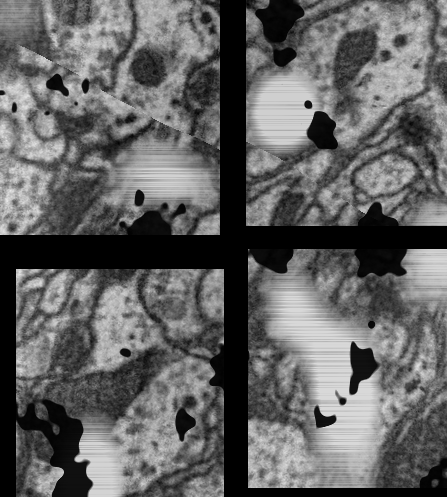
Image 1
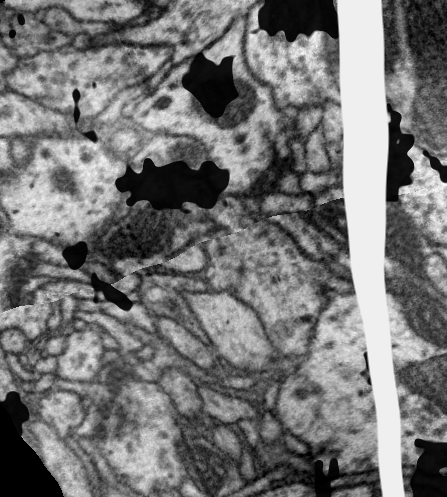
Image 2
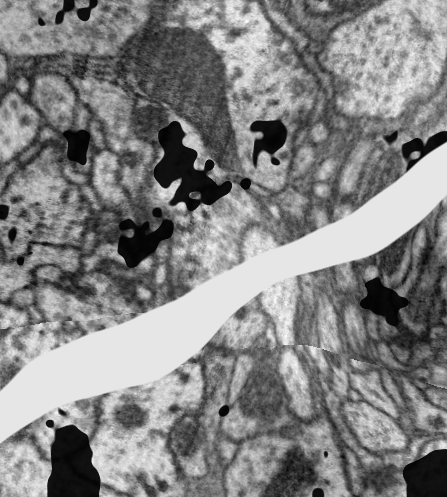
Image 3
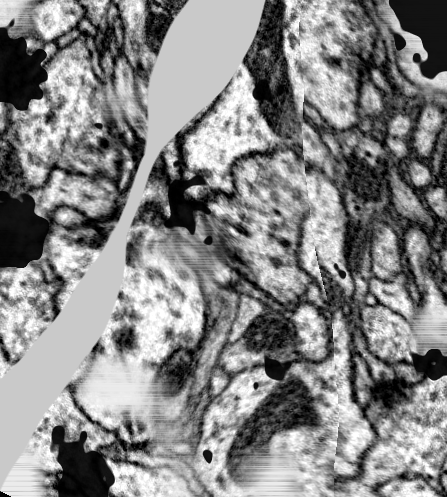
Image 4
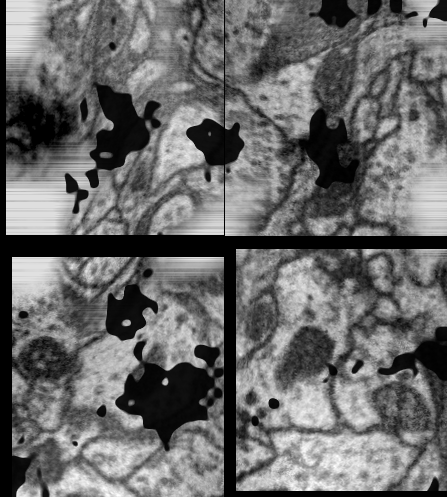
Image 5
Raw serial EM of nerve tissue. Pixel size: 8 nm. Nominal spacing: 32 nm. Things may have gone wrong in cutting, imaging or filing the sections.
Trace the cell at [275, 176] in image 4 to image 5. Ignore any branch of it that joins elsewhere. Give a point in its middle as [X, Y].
[249, 174]

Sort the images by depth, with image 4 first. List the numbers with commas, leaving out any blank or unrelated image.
4, 3, 1, 5, 2

